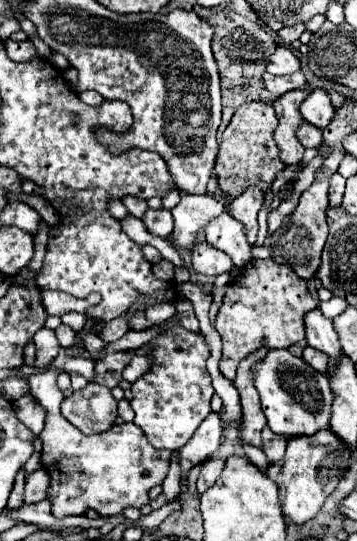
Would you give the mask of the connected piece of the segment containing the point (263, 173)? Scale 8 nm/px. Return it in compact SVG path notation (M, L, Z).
M247 102L237 108L229 126L223 132L215 170L213 170L219 190L225 196L237 198L249 186L257 186L263 192L271 188L271 184L277 178L277 172L285 168L283 160L279 158L279 148L273 140L275 128L277 128L277 116L275 116L273 106L265 102Z

